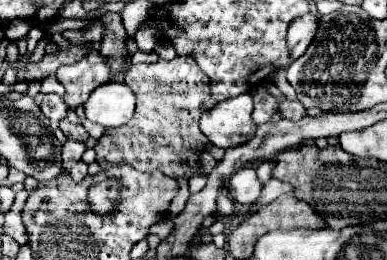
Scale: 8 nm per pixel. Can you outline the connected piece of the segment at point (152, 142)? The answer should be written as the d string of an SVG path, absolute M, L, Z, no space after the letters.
M176 56L170 62L158 60L156 64L136 64L128 70L128 74L124 76L124 82L136 94L136 112L128 124L120 126L120 128L108 128L102 134L102 138L98 140L98 144L94 146L96 162L100 164L100 168L106 170L110 166L120 166L124 162L124 164L134 166L140 172L160 170L170 178L182 176L186 180L194 172L202 172L198 166L198 158L206 150L208 138L200 132L198 120L200 120L202 112L210 110L216 102L212 102L212 96L208 94L206 74L196 66L194 58L192 56Z

